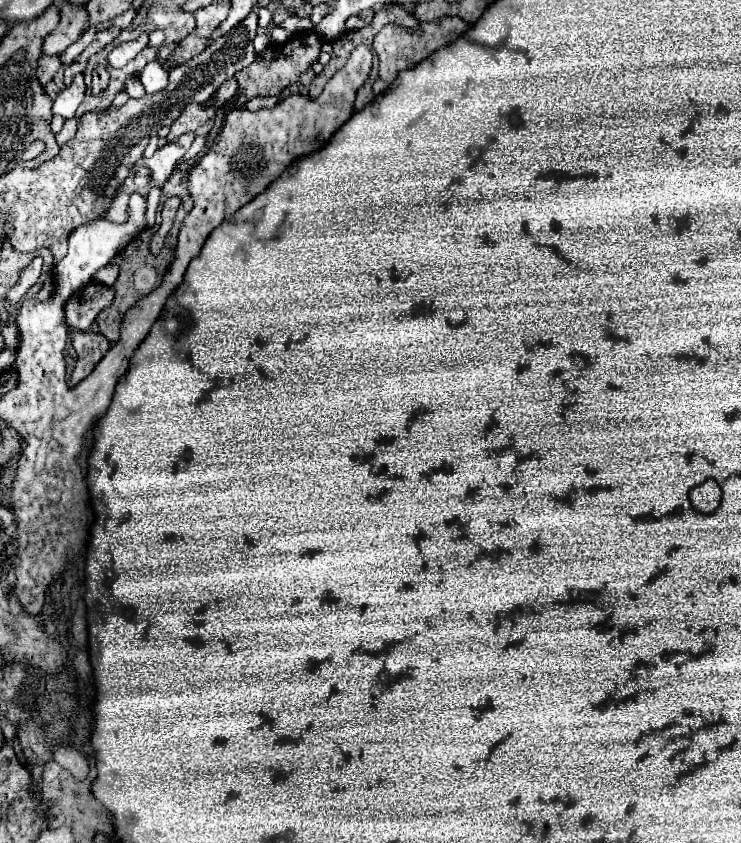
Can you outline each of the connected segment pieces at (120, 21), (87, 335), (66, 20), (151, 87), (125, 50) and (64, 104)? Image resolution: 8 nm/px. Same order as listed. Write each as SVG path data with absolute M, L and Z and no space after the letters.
M130 8L124 16L118 16L116 20L112 20L112 24L104 24L104 28L108 28L108 26L118 26L120 30L124 30L124 28L128 28L128 26L132 24L134 16L136 16L136 10L134 10L134 8Z
M66 324L66 328L72 338L72 346L78 352L78 360L76 360L76 368L72 372L70 386L78 386L102 360L102 356L104 356L102 344L110 344L110 342L108 342L108 338L104 338L102 334L96 334L96 332L80 332L68 324Z
M66 2L60 8L58 28L52 30L42 44L42 54L48 54L48 56L62 54L84 32L84 20L88 20L88 14L84 12L84 6L72 6L72 4Z
M152 62L152 64L148 64L140 72L140 82L144 84L146 94L154 94L154 92L166 88L166 84L168 84L168 72L162 68L160 62Z
M144 32L144 34L140 34L136 40L130 40L130 42L124 42L124 44L120 44L120 46L116 46L116 48L108 54L108 64L110 64L112 68L122 68L122 66L126 66L140 50L146 48L146 44L148 44L148 36L146 36L146 32Z
M78 74L70 86L66 86L64 90L58 92L58 96L54 100L54 108L52 108L54 114L58 114L62 118L74 118L76 108L80 106L82 98L84 98L84 90L86 90L84 76Z

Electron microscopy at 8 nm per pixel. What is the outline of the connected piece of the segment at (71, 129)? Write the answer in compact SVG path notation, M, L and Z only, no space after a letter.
M66 120L62 132L56 134L56 142L58 142L60 146L64 146L64 144L74 136L74 132L77 132L76 121L77 120Z

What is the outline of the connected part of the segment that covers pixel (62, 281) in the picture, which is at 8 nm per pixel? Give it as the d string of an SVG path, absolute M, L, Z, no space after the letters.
M133 193L129 199L128 223L114 224L114 222L104 220L104 218L94 218L92 222L76 228L68 236L68 254L60 260L60 264L54 266L56 294L60 294L60 296L72 296L80 288L84 288L84 284L88 284L94 278L94 272L98 268L102 268L104 264L108 264L118 252L122 252L122 248L130 240L136 238L136 234L144 230L146 210L147 198L144 198L138 193Z

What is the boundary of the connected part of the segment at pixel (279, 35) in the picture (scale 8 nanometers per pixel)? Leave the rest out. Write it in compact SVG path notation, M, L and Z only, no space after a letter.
M275 25L270 36L270 41L272 41L271 44L284 44L292 37L293 34L291 32L284 28L281 28L278 25Z

